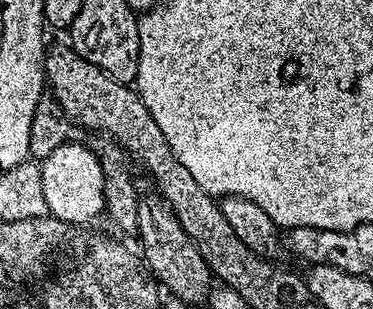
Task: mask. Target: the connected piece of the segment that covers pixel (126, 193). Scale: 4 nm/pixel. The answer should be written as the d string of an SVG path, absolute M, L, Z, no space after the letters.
M51 94L41 95L38 106L34 106L34 122L30 122L30 150L29 157L46 157L55 148L63 144L81 144L86 146L98 158L98 166L102 166L102 174L106 182L104 191L104 207L107 219L112 219L118 227L129 234L135 233L136 219L138 218L138 187L132 181L132 172L128 169L130 157L123 146L103 132L94 132L76 124L62 110L55 96Z

